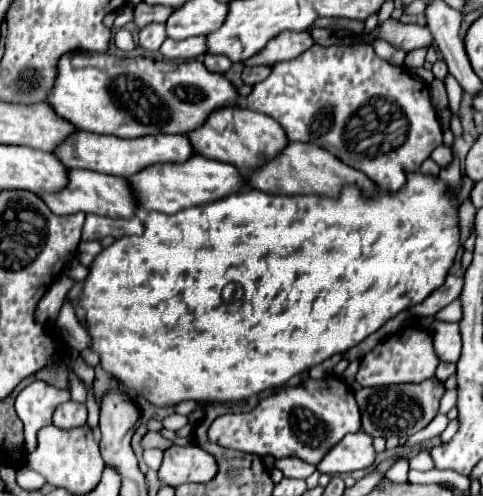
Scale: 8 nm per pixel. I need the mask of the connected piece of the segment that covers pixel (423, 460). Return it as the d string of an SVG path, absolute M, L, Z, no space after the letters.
M420 451L418 455L414 455L410 459L410 469L416 469L416 471L430 471L434 467L432 463L432 457L428 451Z

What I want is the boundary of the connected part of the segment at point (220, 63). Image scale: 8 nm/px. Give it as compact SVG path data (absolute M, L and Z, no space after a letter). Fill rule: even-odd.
M206 55L204 65L206 65L208 71L226 73L232 67L232 61L228 61L228 57L224 57L224 55Z

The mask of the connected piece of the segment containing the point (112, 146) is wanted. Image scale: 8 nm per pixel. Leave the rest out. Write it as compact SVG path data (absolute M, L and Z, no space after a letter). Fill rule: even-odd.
M76 131L70 135L54 155L68 167L68 169L90 169L98 173L118 175L118 177L132 177L142 169L156 165L156 163L184 163L196 155L192 143L186 135L148 135L138 139L120 139L112 135L98 135L88 131Z

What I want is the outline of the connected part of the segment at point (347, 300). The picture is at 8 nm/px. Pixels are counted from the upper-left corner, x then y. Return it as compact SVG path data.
M408 173L408 183L394 195L380 191L376 197L362 197L356 187L342 189L340 199L328 197L286 197L260 193L258 189L248 189L244 193L234 193L226 199L190 207L176 215L166 215L150 211L144 217L144 233L116 239L110 247L102 249L90 265L88 277L84 279L82 295L78 307L84 309L84 327L92 339L90 349L100 355L102 369L118 379L128 391L134 391L138 397L146 399L154 407L178 405L186 399L206 401L206 403L230 403L242 401L252 395L258 395L270 387L284 385L296 373L302 373L334 353L344 353L350 347L358 345L370 333L380 329L390 317L400 311L424 301L428 293L444 283L444 275L452 267L456 251L460 247L458 231L458 211L456 197L446 197L446 185L440 179Z

